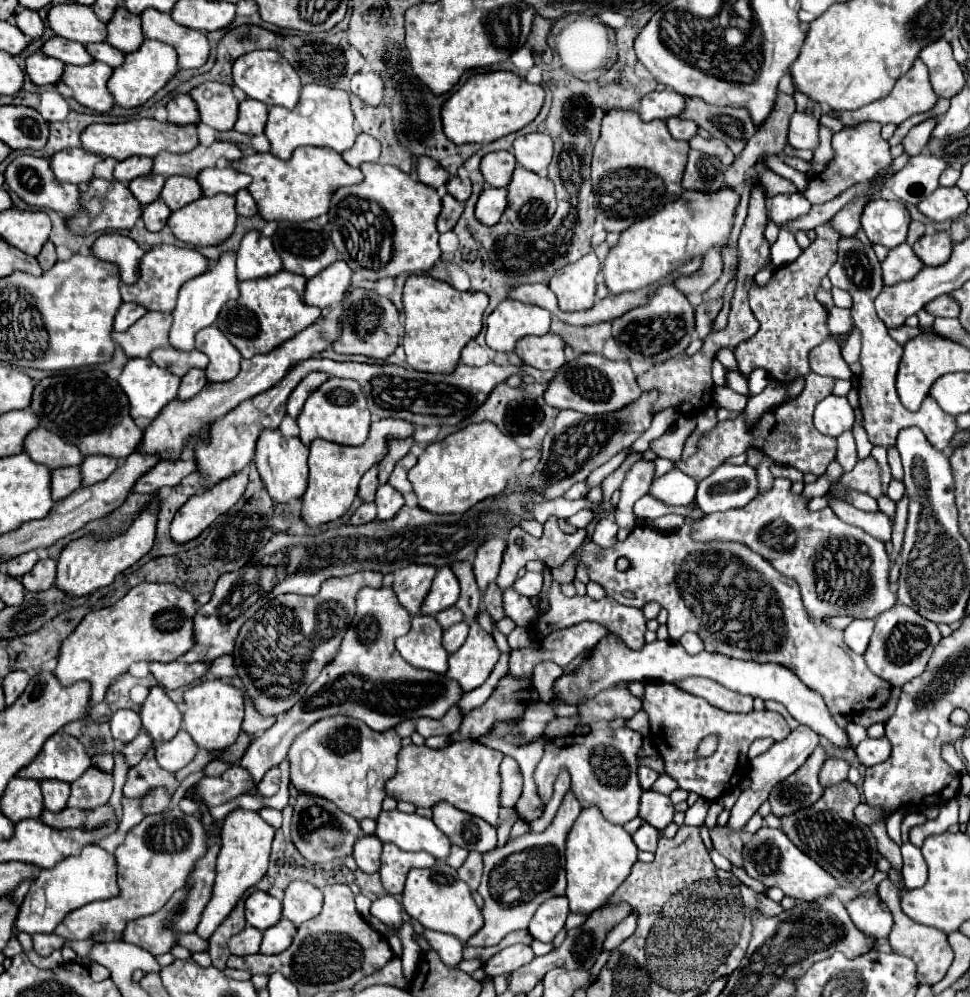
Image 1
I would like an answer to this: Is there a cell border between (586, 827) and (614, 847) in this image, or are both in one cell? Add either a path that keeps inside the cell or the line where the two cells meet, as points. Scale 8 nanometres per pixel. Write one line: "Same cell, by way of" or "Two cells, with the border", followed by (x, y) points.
Same cell, by way of (597, 840)

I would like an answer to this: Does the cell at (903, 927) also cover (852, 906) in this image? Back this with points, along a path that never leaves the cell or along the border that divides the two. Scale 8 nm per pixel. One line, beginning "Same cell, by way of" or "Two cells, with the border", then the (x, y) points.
Two cells, with the border (875, 893), (878, 894), (881, 901), (887, 905), (889, 911), (893, 914), (894, 923), (888, 940)

